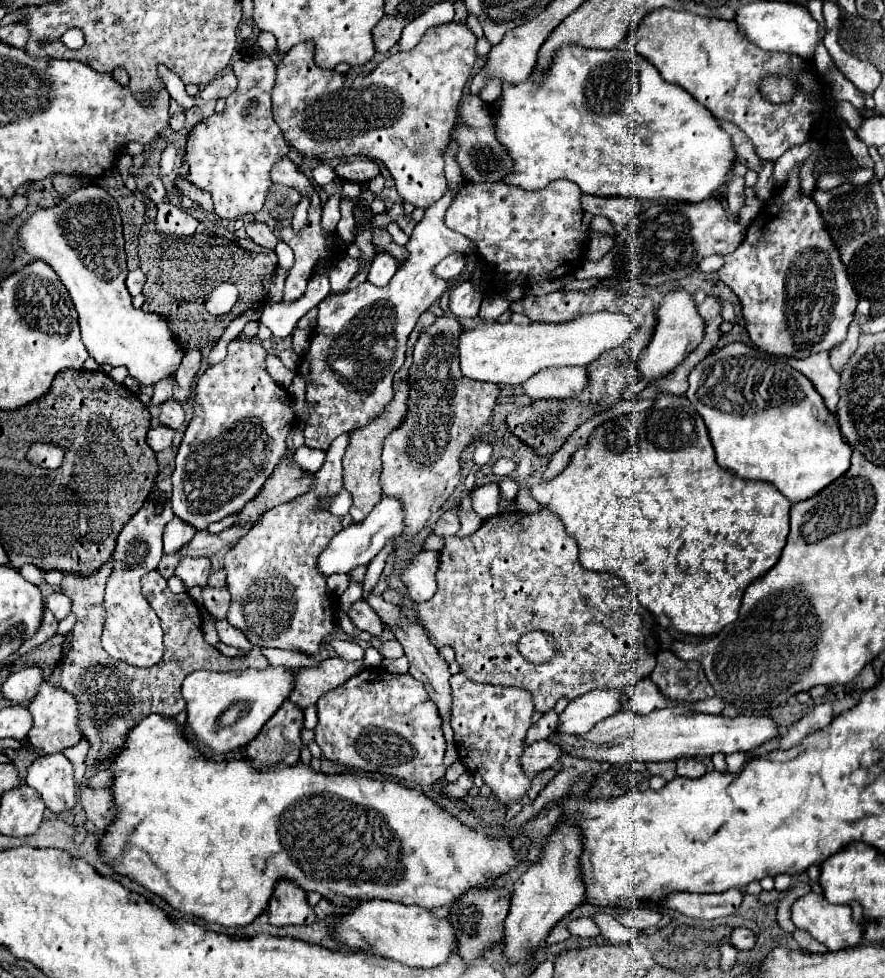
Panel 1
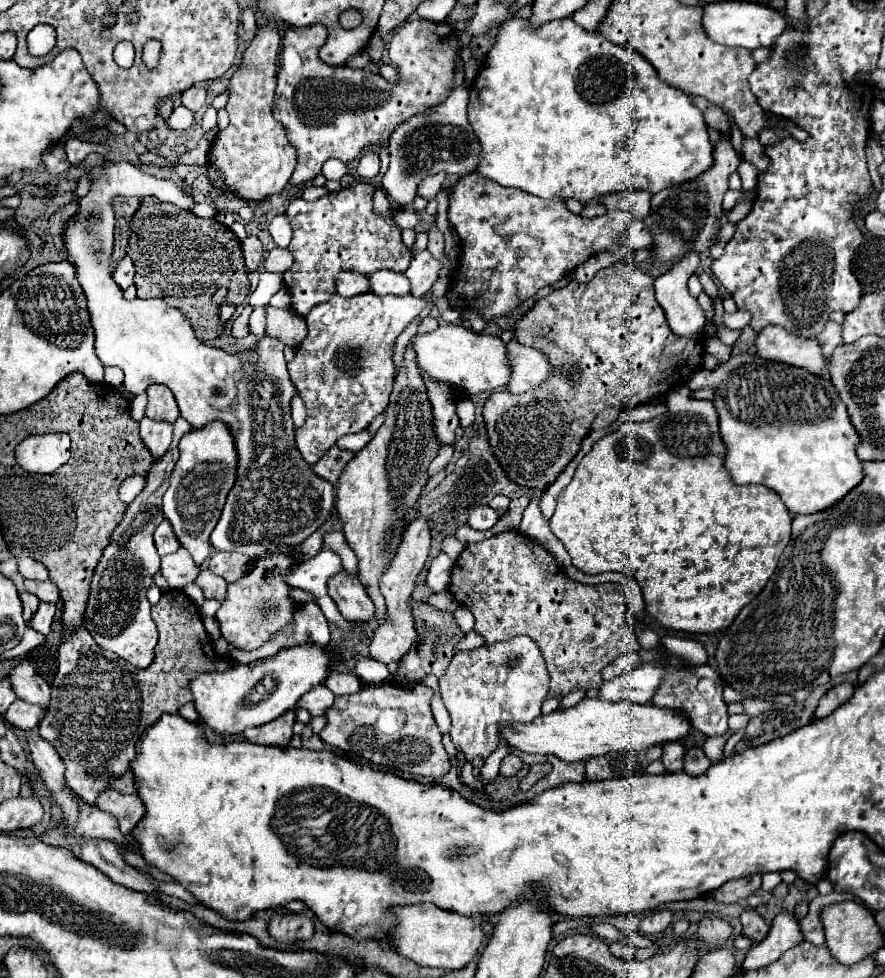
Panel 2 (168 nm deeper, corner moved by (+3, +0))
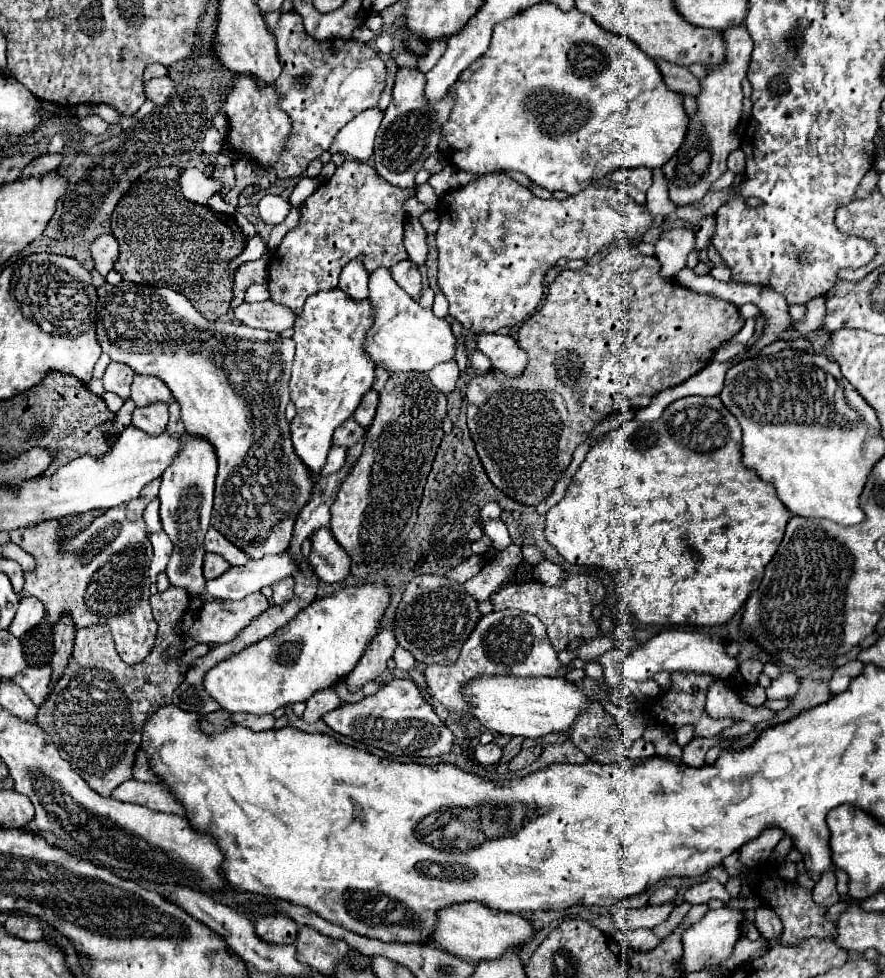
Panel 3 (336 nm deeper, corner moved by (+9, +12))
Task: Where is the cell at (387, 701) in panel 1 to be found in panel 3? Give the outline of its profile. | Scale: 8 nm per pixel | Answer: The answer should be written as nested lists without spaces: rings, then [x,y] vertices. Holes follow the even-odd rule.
[[[391,681],[385,683],[375,695],[365,697],[357,705],[341,705],[323,717],[323,721],[337,733],[355,737],[365,745],[373,745],[393,755],[405,757],[435,757],[453,749],[453,733],[437,717],[433,707],[421,697],[413,681]]]

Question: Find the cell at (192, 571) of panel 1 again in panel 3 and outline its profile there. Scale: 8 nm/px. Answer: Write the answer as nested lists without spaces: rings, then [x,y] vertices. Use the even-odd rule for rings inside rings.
[[[157,531],[157,533],[151,533],[149,535],[149,541],[153,545],[153,559],[151,559],[151,565],[149,565],[149,575],[155,583],[157,575],[165,571],[167,567],[167,561],[169,561],[169,555],[173,551],[173,543],[171,539],[165,535],[165,531]]]

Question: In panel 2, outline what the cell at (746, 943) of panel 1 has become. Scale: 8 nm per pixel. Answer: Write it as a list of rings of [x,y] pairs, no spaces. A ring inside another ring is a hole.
[[[743,911],[741,913],[741,925],[743,925],[743,935],[755,943],[763,941],[769,933],[769,925],[763,921],[763,917],[755,911]]]

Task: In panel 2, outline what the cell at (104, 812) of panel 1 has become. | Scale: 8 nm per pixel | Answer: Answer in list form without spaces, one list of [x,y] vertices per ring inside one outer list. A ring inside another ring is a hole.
[[[113,789],[99,793],[95,807],[99,807],[101,811],[107,811],[109,815],[115,815],[115,819],[119,823],[119,831],[123,831],[123,835],[129,833],[139,823],[139,819],[143,817],[143,811],[145,811],[143,803],[137,795],[123,795]]]

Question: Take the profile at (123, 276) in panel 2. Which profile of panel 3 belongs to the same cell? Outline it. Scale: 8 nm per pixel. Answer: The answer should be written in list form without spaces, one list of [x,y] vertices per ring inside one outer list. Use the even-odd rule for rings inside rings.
[[[111,233],[99,235],[95,239],[95,243],[91,245],[91,255],[93,255],[93,261],[95,261],[95,269],[105,277],[113,269],[117,257],[119,257],[117,239]]]

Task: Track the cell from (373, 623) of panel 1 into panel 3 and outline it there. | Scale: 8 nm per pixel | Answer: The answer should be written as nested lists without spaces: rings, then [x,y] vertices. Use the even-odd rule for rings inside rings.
[[[329,527],[317,529],[311,537],[311,553],[309,565],[315,575],[325,583],[337,583],[349,577],[349,555],[337,545]]]

